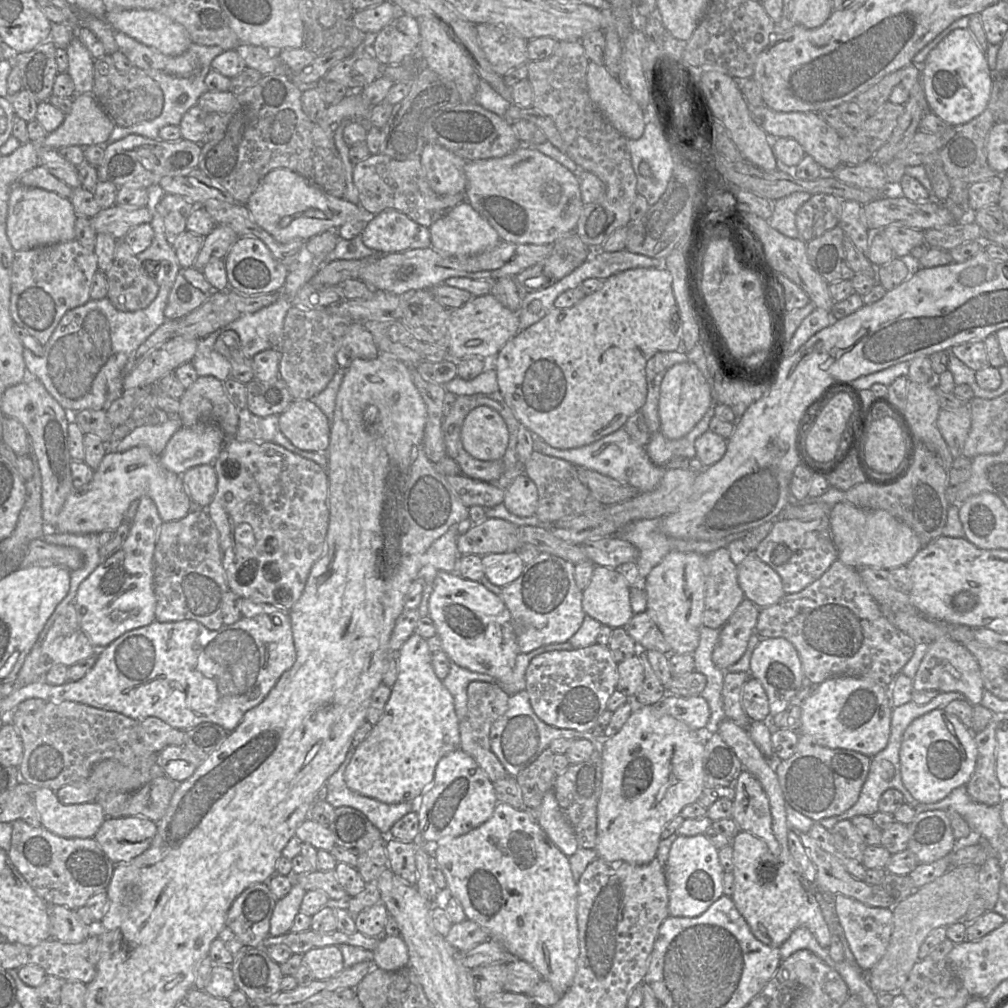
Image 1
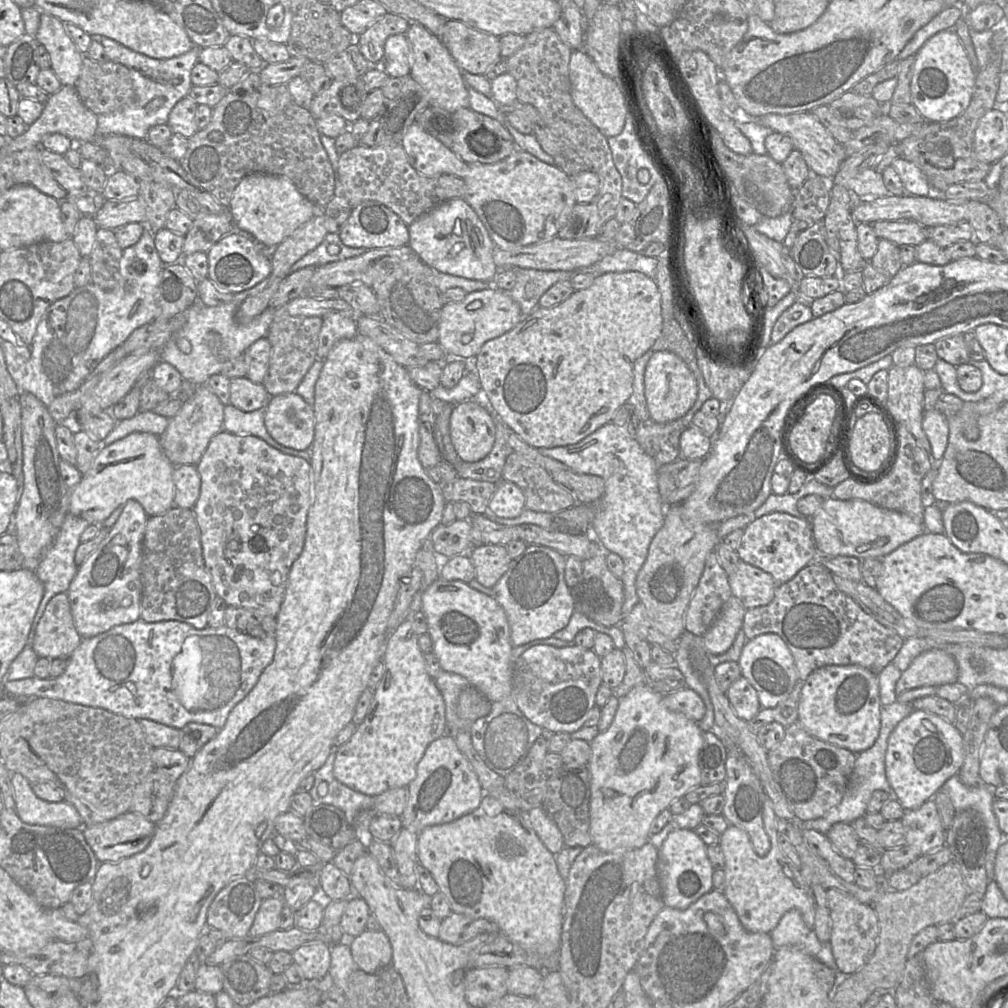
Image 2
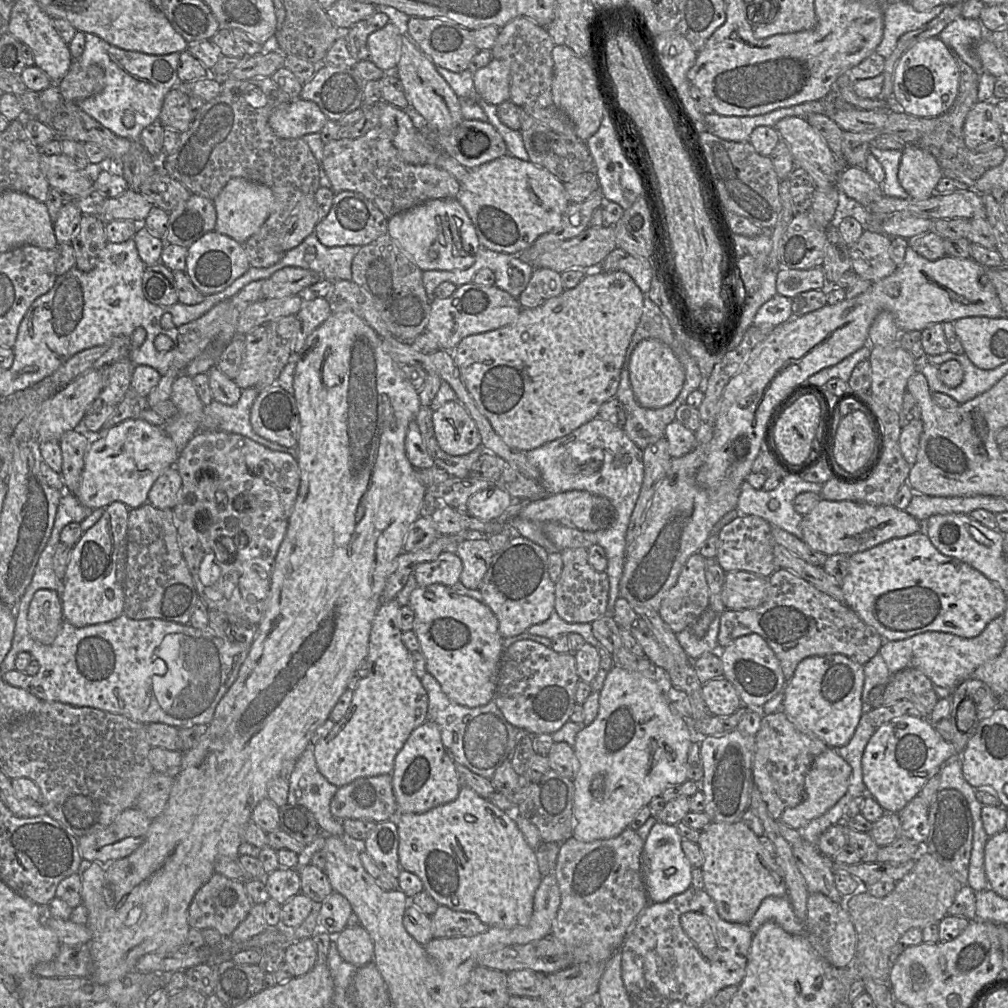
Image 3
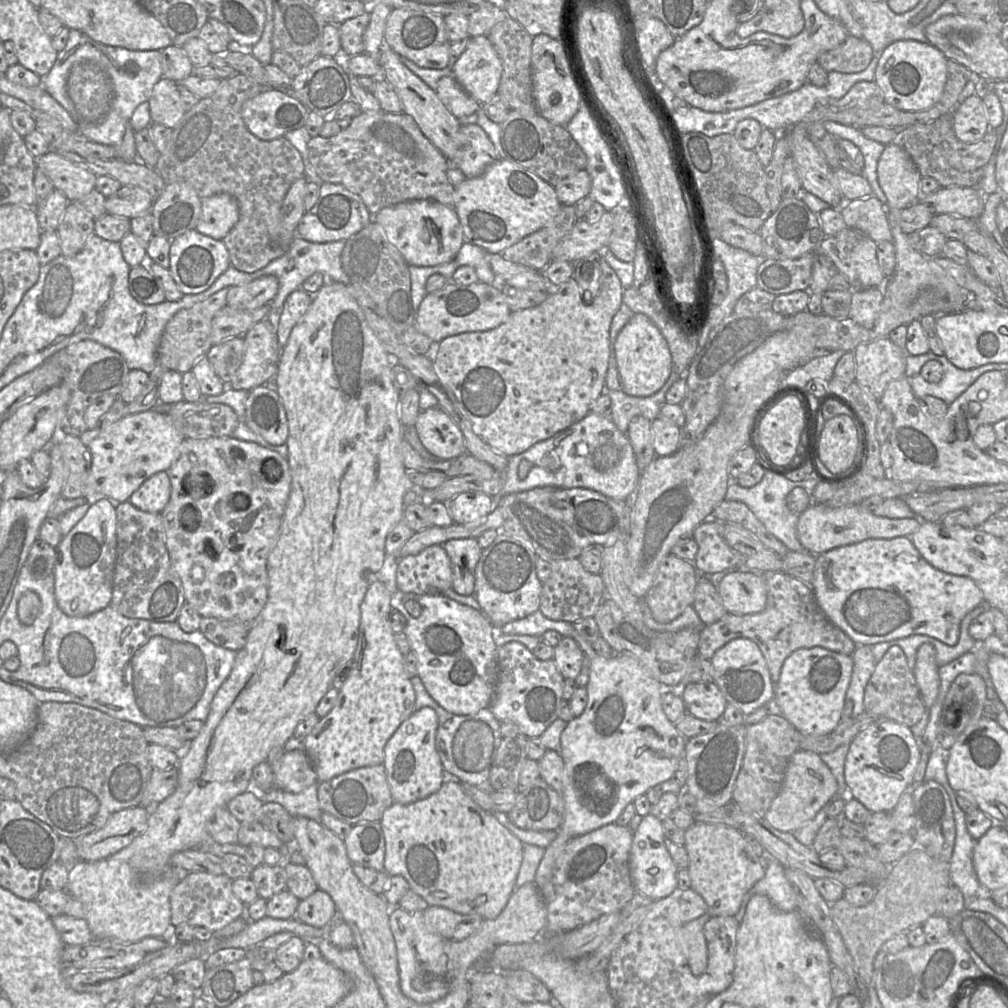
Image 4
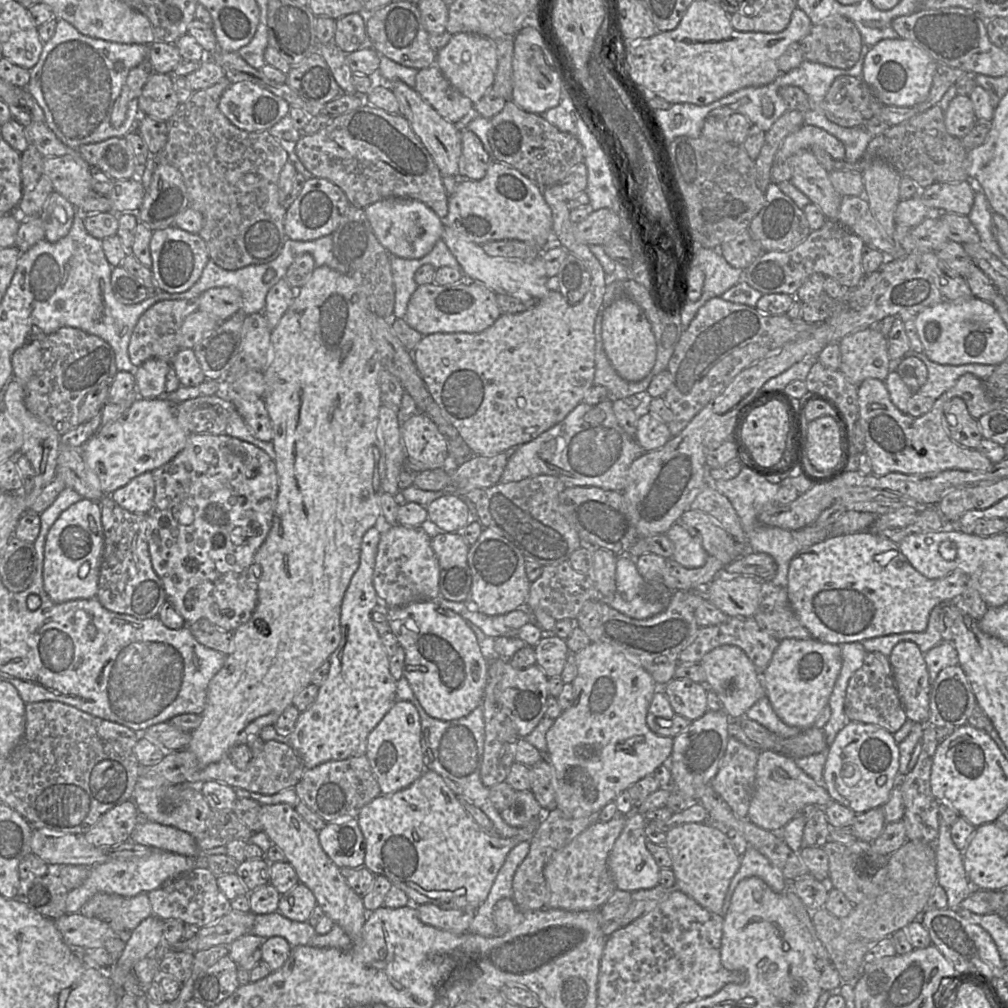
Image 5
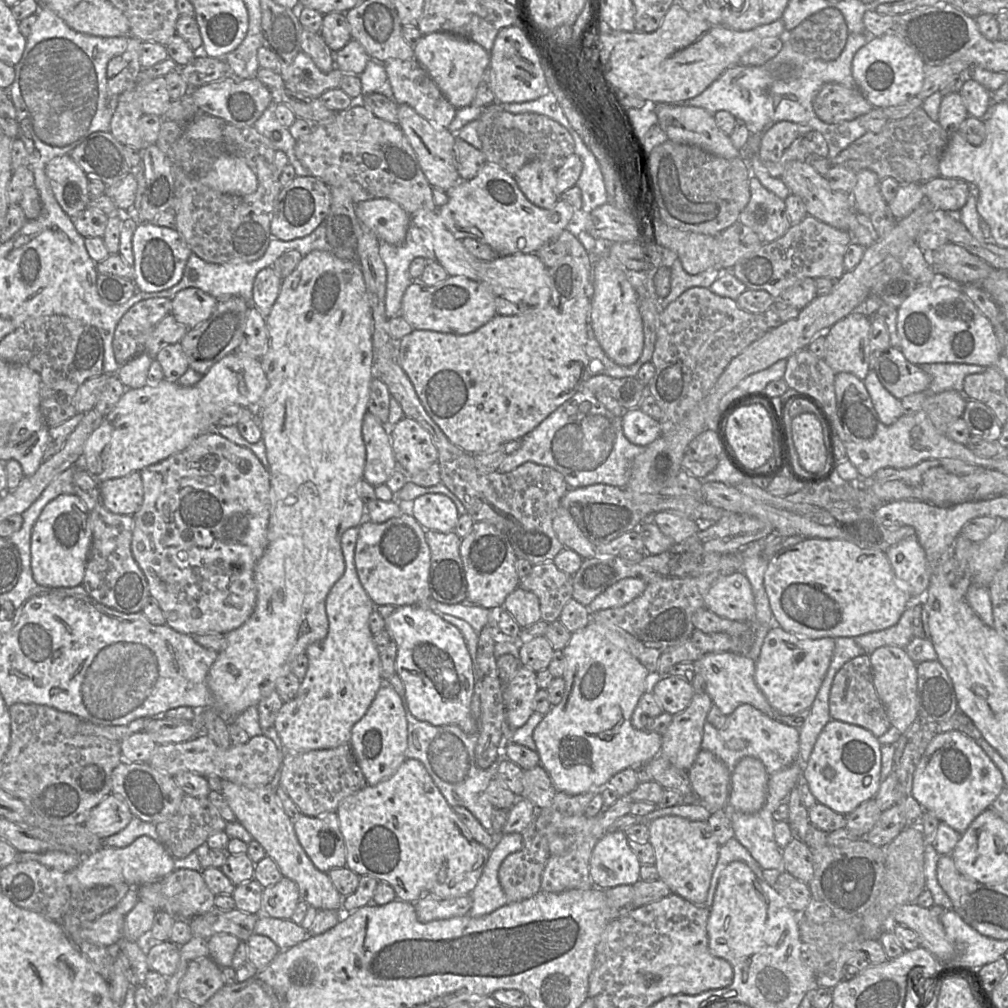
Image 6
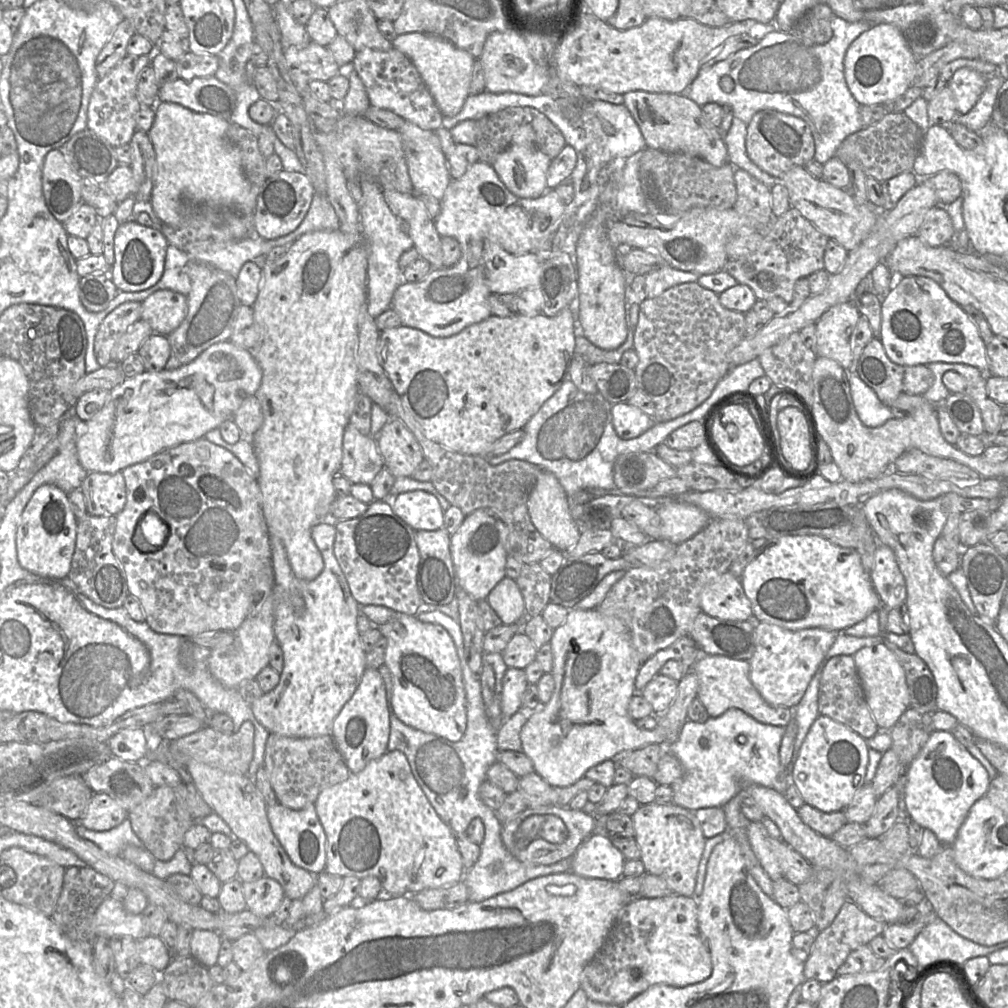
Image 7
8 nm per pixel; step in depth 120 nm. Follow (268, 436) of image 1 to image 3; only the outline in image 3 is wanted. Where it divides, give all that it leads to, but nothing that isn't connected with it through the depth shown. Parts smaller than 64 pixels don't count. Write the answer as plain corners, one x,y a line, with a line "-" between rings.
254,388
242,390
241,397
235,405
226,405
213,400
204,407
204,413
212,418
216,417
216,424
220,431
243,435
273,451
287,453
297,458
296,447
281,446
254,432
250,422
250,411
258,392

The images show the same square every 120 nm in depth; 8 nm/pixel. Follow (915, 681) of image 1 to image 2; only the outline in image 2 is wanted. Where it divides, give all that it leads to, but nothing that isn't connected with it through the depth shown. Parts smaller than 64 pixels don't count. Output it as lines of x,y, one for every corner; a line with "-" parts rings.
933,648
918,655
896,683
897,696
911,689
939,687
957,682
958,666
955,659
942,648

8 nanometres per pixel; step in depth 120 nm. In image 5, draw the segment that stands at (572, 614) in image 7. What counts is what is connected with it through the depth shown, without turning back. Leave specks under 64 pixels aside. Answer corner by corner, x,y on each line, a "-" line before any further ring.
591,642
575,652
574,658
577,676
571,684
575,700
571,708
555,719
546,733
545,757
554,770
557,807
573,817
584,817
601,810
631,784
663,765
671,756
674,738
657,735
648,727
647,712
657,692
657,683
625,652
608,642

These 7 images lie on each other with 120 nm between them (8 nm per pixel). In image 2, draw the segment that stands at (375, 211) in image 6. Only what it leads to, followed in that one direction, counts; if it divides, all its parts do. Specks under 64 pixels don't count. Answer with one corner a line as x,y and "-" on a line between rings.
454,198
437,205
409,224
408,231
408,246
423,263
432,269
442,273
483,281
488,283
488,287
491,286
491,282
498,271
494,261
496,247
475,211
463,198

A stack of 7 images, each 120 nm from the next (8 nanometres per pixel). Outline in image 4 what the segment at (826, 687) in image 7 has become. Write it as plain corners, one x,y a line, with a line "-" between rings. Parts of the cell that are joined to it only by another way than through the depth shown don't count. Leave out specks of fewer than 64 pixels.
899,646
890,647
876,663
875,670
865,687
863,707
864,712
875,718
893,720
907,727
919,722
926,712
907,657

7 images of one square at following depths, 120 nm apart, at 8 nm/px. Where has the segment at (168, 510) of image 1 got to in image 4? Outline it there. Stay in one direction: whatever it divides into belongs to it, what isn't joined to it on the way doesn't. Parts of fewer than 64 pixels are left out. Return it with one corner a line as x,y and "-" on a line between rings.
150,409
137,414
124,416
86,447
83,497
88,504
93,504
101,498
108,498
114,503
128,502
132,493
145,480
171,467
183,439
183,435
168,414
159,413
154,411
154,409

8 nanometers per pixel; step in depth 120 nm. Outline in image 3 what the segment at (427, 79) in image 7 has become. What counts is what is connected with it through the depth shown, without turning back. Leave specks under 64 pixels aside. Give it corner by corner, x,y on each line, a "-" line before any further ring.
492,58
486,66
473,72
473,81
484,101
499,105
509,100
510,70
505,62

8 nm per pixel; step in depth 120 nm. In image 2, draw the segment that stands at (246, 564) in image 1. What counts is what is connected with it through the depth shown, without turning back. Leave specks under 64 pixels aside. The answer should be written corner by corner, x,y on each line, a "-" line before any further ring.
222,431
210,440
205,453
196,464
196,468
201,477
201,488
199,498
192,510
200,529
204,563
212,577
212,582
218,597
230,607
257,610
268,616
276,617
284,600
291,567
304,547
307,516
313,503
314,476
310,462
300,457
285,454
258,437
237,436

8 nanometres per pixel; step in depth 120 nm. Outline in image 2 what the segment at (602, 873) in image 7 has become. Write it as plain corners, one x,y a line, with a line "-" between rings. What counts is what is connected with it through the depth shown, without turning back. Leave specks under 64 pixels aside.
673,830
658,851
658,877
666,906
684,910
713,890
714,867
707,855
707,845
693,830

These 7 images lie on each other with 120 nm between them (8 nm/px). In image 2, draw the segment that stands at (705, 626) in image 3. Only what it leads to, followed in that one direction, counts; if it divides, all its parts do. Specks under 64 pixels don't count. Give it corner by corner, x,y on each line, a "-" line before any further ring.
740,630
732,646
723,654
709,653
703,644
702,636
688,631
684,631
683,636
677,640
679,640
675,651
677,668
683,673
687,687
694,690
705,703
706,713
699,722
701,730
711,731
714,725
714,708
702,680
702,672
711,665
714,667
722,662
738,662
747,639

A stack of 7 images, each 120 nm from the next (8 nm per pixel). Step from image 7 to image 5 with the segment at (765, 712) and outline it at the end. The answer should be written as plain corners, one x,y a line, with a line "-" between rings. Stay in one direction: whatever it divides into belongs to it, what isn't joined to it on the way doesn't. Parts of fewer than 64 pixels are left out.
721,645
716,647
706,653
700,663
705,672
706,685
718,695
724,711
729,717
745,717
745,713
765,696
761,674
738,646

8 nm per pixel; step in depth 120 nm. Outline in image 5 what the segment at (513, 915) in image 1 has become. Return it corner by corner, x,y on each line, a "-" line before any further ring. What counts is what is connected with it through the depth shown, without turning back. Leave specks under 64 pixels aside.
429,769
407,788
392,794
380,795
379,797
375,798
373,801
361,809
356,819
364,837
364,867
366,867
375,875
382,875
387,877
393,883
393,885
402,889
408,895
413,905
418,906
421,904
431,903
438,905
443,909
461,909
466,907
473,907
475,910
482,902
486,900
493,882
500,868
505,862
507,854
520,842
529,842
539,824
539,819
530,822
530,824
527,826
520,828
518,834
514,837
490,835
484,832
473,820
473,818
466,812
461,804
459,797
447,786
443,778

